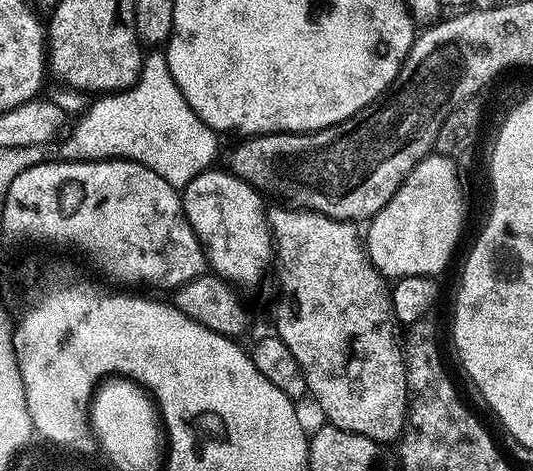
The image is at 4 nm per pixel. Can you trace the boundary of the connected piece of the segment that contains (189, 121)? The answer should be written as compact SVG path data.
M162 51L146 53L143 69L139 78L129 88L122 92L112 92L100 95L91 104L91 109L75 124L75 129L67 136L67 141L60 146L59 152L64 161L78 162L80 160L132 160L153 174L161 174L169 186L177 190L185 187L197 174L208 171L219 152L220 137L185 102L185 94L173 82L173 74L167 65L167 57Z

